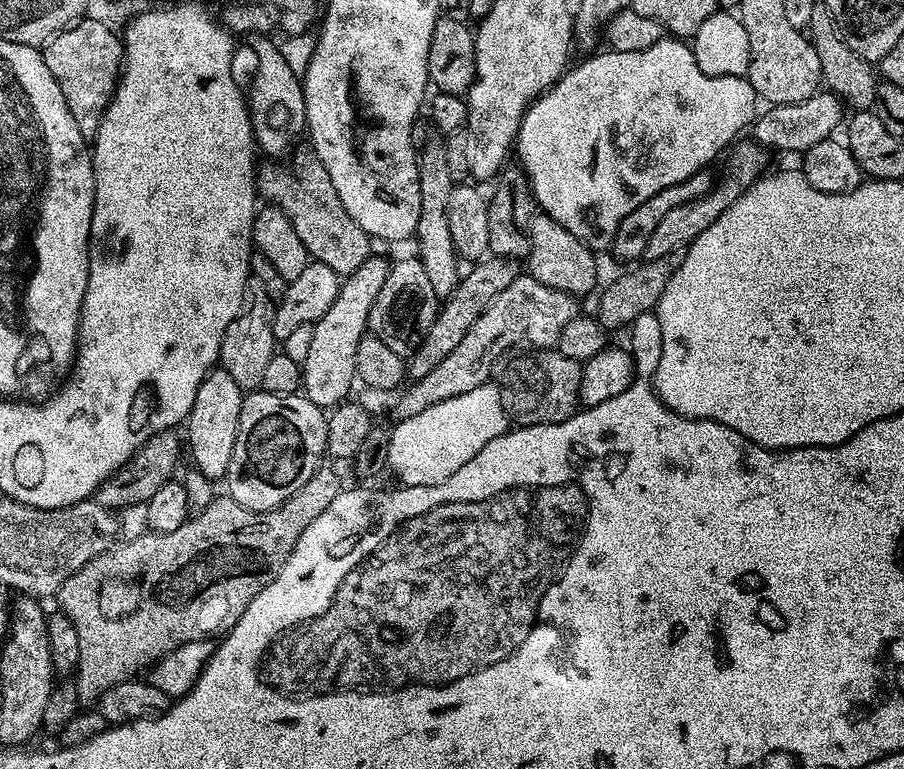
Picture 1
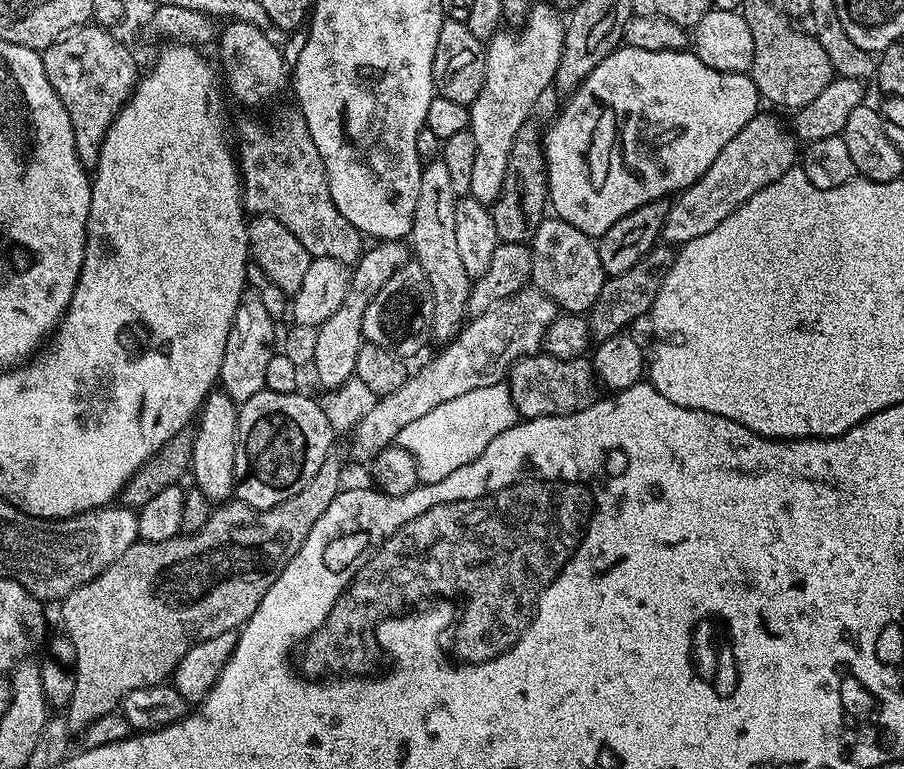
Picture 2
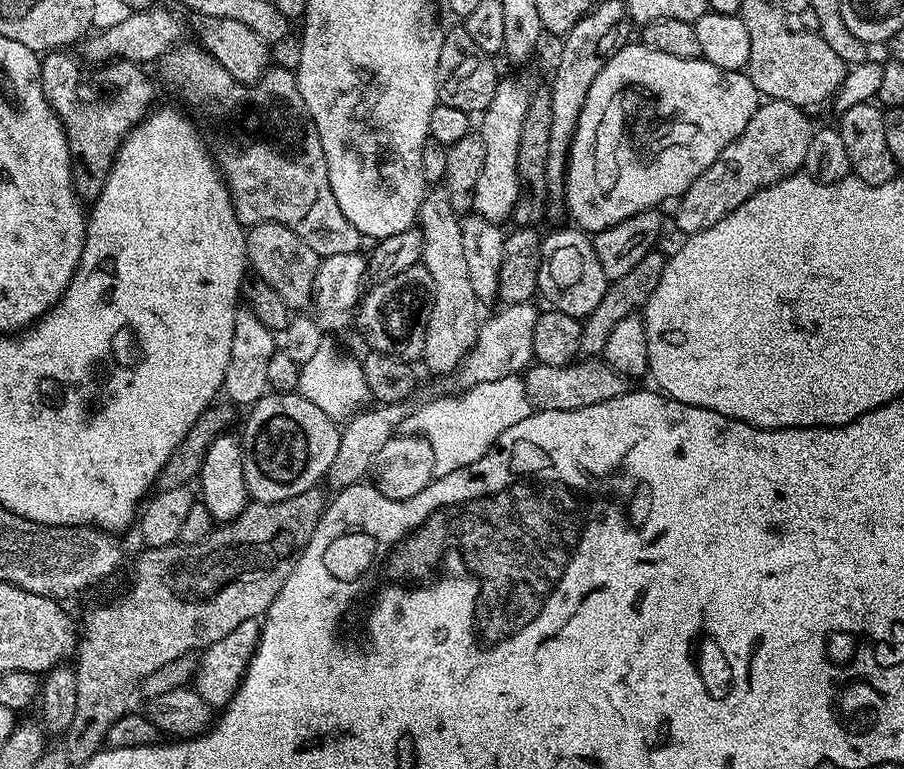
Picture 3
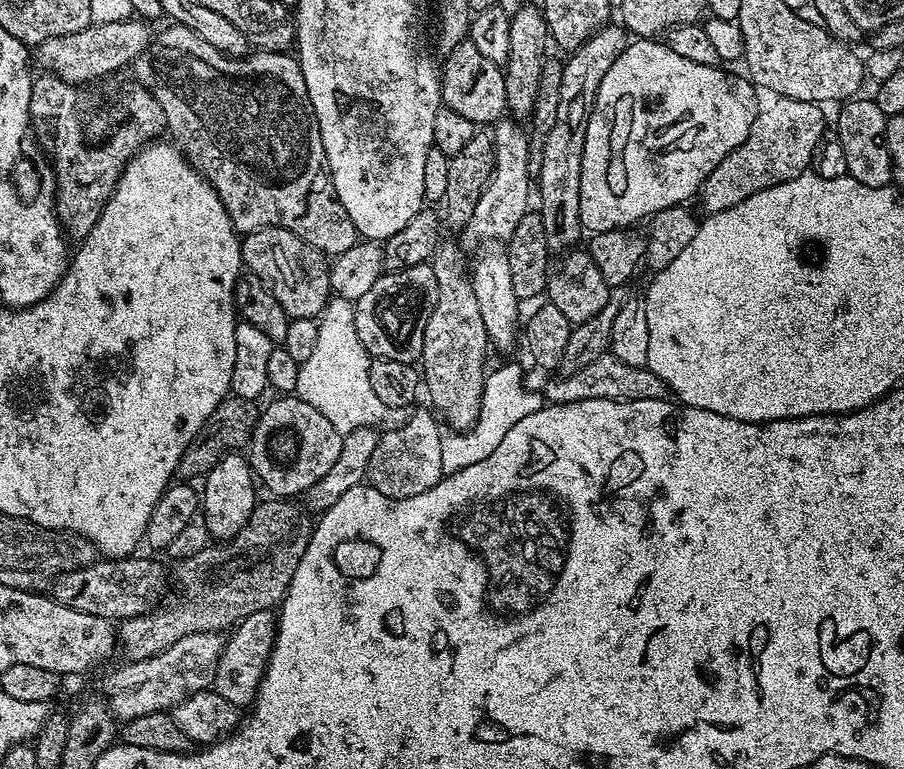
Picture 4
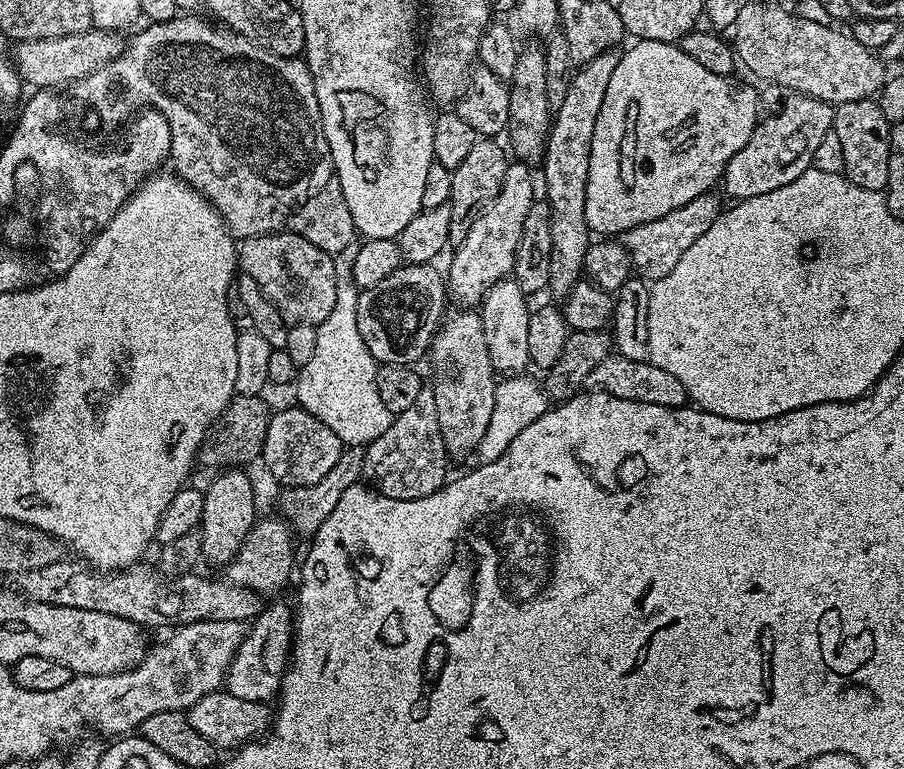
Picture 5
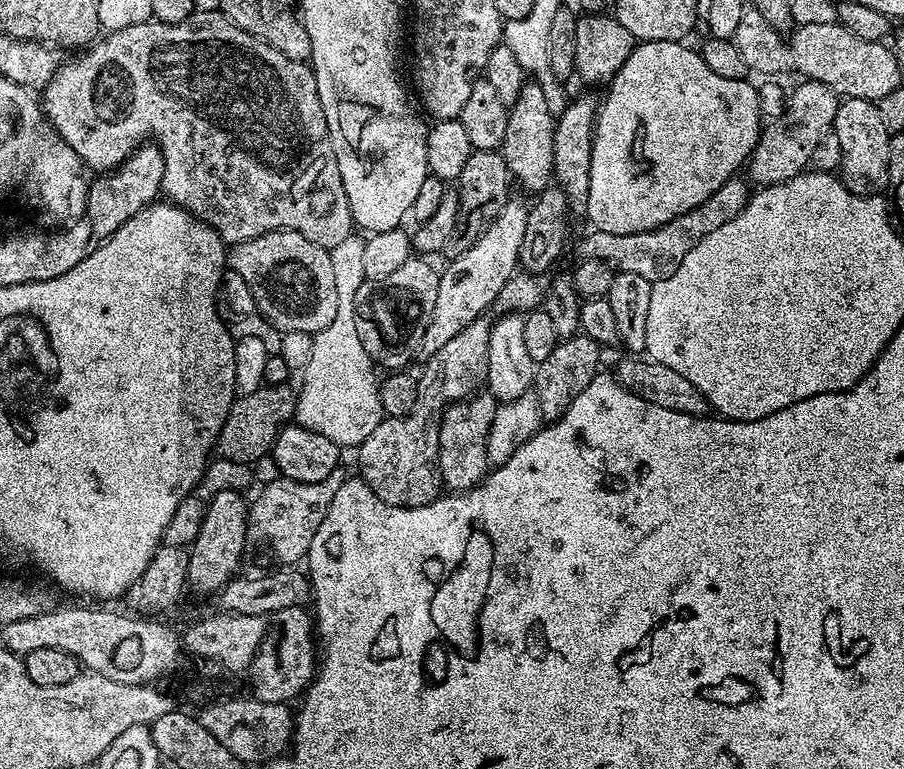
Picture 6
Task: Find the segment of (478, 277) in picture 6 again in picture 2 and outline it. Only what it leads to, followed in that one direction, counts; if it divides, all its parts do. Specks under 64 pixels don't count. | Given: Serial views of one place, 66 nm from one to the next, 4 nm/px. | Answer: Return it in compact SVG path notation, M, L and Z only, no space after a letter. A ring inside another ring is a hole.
M533 3L519 25L520 32L501 30L487 41L484 53L484 85L468 110L468 127L474 138L474 170L470 174L470 195L476 200L495 202L500 197L502 182L506 178L506 162L510 162L510 146L514 142L514 134L518 134L522 122L530 118L531 112L528 111L539 102L540 95L547 88L553 87L564 45L565 21L562 16L560 20L560 16L561 13L551 3Z

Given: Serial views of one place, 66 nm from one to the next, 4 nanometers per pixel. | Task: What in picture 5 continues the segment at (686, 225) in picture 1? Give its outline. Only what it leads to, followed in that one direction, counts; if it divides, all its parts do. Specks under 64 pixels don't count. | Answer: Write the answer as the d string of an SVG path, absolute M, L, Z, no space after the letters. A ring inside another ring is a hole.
M792 94L789 100L777 110L773 116L768 116L757 123L756 128L750 134L750 142L730 158L722 177L722 189L725 197L732 196L733 201L746 198L758 198L758 194L770 194L770 190L778 190L778 186L786 186L794 182L798 174L802 174L808 168L813 167L812 159L818 150L822 137L832 131L833 105L825 100L819 100L811 94Z

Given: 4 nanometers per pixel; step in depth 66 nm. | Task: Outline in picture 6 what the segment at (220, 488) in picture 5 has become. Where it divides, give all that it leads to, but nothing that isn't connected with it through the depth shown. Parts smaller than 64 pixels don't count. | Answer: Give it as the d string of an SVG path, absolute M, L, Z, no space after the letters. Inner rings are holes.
M234 489L222 490L207 501L208 509L206 518L202 518L202 530L198 530L198 538L190 546L188 552L188 580L187 587L196 592L219 593L224 585L237 575L236 567L240 564L240 558L244 552L244 542L248 540L248 510L249 501L242 498L243 495Z

